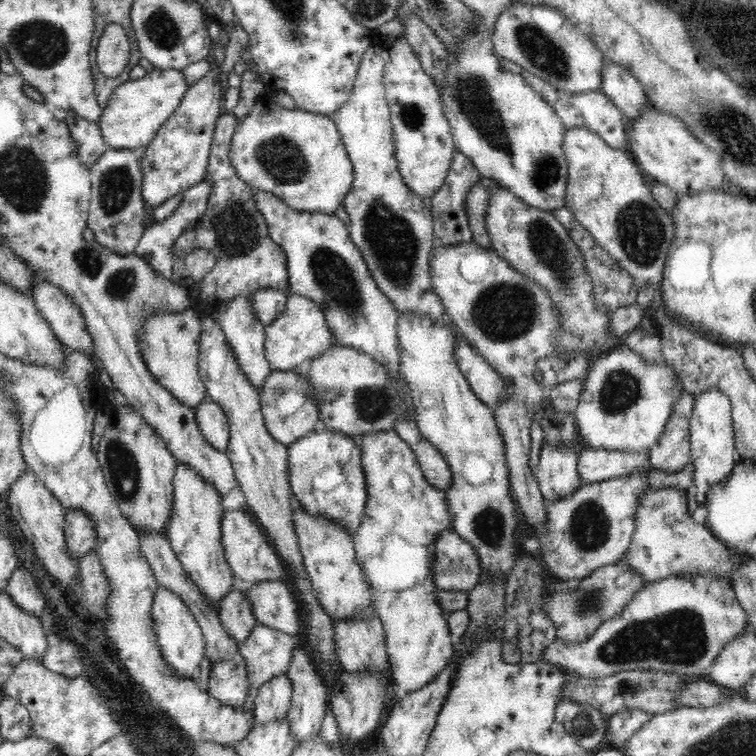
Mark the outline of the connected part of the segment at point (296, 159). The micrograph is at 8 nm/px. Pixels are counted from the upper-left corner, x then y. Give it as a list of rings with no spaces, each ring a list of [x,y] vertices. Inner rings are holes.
[[[273,93],[258,98],[258,100],[253,104],[252,110],[249,110],[249,113],[246,116],[239,117],[239,123],[237,129],[234,131],[234,136],[232,137],[230,145],[231,165],[236,169],[237,177],[241,178],[248,186],[274,194],[276,198],[285,202],[286,206],[289,206],[292,210],[333,214],[337,208],[340,208],[340,206],[343,205],[343,198],[346,196],[346,193],[349,192],[355,175],[352,161],[348,156],[346,147],[343,145],[340,133],[330,115],[314,114],[299,109],[298,107],[295,109],[289,109],[278,104],[276,98],[277,96]]]

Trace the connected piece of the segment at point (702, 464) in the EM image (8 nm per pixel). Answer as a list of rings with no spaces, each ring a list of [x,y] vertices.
[[[718,388],[703,390],[695,396],[694,412],[690,420],[690,448],[691,458],[694,461],[694,484],[697,486],[697,501],[705,506],[707,492],[711,486],[724,482],[729,477],[730,471],[736,462],[735,450],[735,430],[733,429],[733,419],[731,416],[731,400]]]

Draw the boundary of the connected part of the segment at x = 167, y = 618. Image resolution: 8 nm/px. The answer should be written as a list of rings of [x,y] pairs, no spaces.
[[[158,586],[151,608],[159,649],[167,665],[180,678],[200,678],[200,662],[205,656],[205,638],[202,629],[185,602],[170,589]]]

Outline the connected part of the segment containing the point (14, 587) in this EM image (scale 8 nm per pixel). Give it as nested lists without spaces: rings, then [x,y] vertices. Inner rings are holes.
[[[18,567],[8,581],[5,593],[12,602],[28,614],[40,617],[46,606],[44,595],[34,581],[36,578],[24,567]]]

